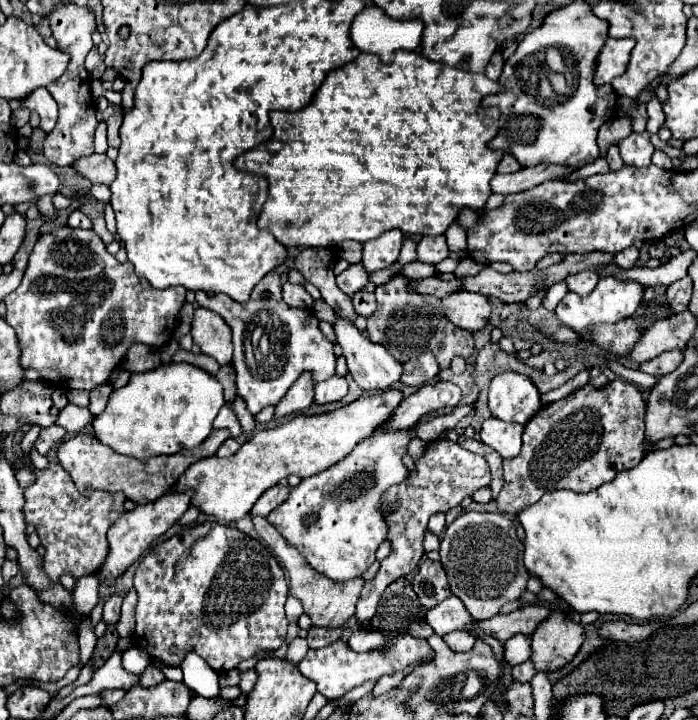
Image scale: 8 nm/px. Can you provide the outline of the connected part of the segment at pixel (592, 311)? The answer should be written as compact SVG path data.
M607 276L607 278L601 278L597 282L595 290L589 296L579 296L575 292L567 292L565 298L559 302L559 306L555 308L555 314L565 326L569 326L577 332L583 332L583 328L587 328L591 324L619 322L623 318L633 316L643 302L643 290L645 288L639 282L623 282L623 280L613 278L613 276Z

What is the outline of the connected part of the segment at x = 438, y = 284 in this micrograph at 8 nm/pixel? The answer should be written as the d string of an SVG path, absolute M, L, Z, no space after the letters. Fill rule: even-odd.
M433 276L433 278L421 280L421 282L415 280L415 290L423 292L423 294L435 294L437 298L445 298L445 296L449 296L449 294L455 294L457 290L463 290L463 286L461 286L459 278L453 278L453 280L445 282L445 280L441 280L441 278Z

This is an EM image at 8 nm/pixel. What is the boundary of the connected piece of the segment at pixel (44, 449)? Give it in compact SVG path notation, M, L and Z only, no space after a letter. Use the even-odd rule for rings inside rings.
M53 424L53 426L45 428L45 430L41 430L41 434L39 434L39 438L35 440L33 448L35 448L41 456L45 456L45 454L49 452L49 448L53 448L55 444L59 444L59 442L65 438L65 434L67 434L65 428Z

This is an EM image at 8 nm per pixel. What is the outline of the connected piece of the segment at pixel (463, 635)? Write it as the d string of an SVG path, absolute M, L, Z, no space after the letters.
M455 630L455 632L449 632L443 636L443 642L453 650L453 652L465 652L465 650L471 650L473 644L475 644L475 636L467 634L465 630Z

